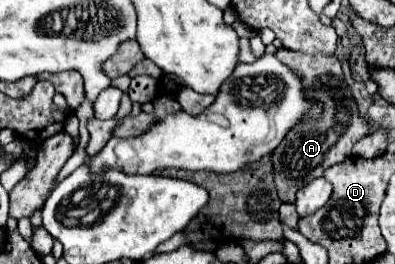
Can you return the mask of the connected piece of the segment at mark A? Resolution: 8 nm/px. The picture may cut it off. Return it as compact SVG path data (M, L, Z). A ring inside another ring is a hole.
M280 47L276 49L276 57L304 75L304 83L312 85L316 97L324 101L324 119L320 119L320 123L302 123L296 131L292 131L292 135L288 135L288 139L284 139L282 147L272 153L278 197L282 201L294 201L298 189L322 177L322 173L334 163L340 163L352 155L354 143L368 135L370 123L358 115L358 105L344 81L340 61L334 55L304 55Z

